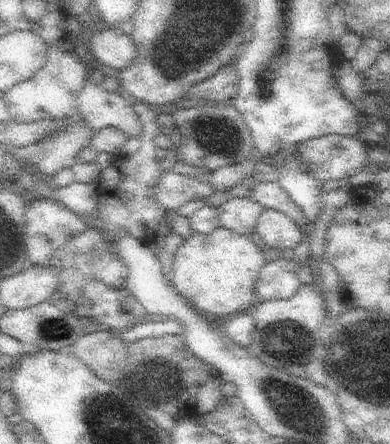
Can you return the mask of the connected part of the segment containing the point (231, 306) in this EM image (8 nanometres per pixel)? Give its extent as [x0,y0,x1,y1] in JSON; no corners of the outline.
[167,228,267,318]

